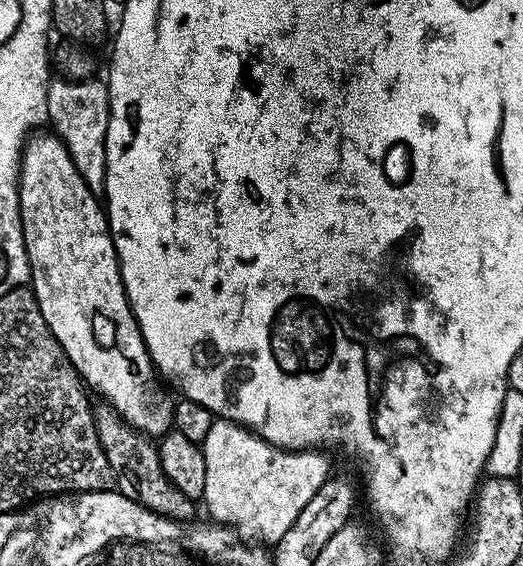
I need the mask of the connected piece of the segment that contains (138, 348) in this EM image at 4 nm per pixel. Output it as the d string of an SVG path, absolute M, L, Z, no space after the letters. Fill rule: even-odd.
M45 133L34 134L26 142L21 155L19 205L25 252L29 258L28 274L33 275L31 290L43 313L43 321L47 321L51 333L67 353L78 375L94 392L97 390L101 394L104 402L111 404L136 431L150 437L165 435L173 425L175 399L161 388L163 380L153 366L143 333L133 316L121 280L121 266L113 234L109 232L106 208L93 194L87 181L83 181L79 169L75 169L75 161L71 161L71 153L67 153L63 141L53 133L41 134Z

